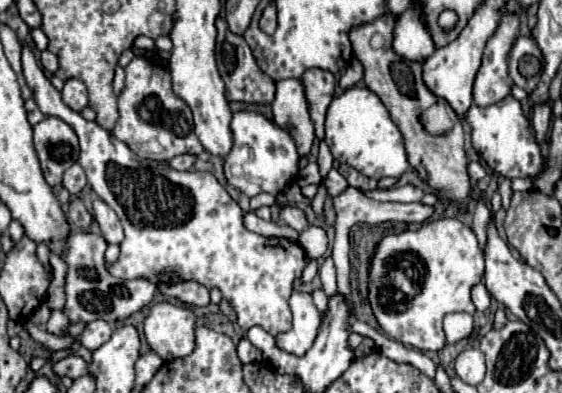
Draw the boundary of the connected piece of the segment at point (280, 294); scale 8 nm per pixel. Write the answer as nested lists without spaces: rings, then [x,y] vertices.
[[[22,45],[22,73],[32,89],[32,97],[38,103],[44,115],[54,115],[66,121],[80,139],[80,159],[78,163],[86,171],[88,185],[92,191],[108,203],[124,227],[124,241],[120,243],[120,259],[108,265],[110,273],[120,279],[146,279],[154,285],[158,283],[176,283],[176,281],[196,281],[202,283],[206,289],[220,289],[224,299],[238,315],[238,325],[242,329],[250,329],[254,325],[262,327],[270,335],[278,335],[290,329],[292,311],[288,307],[288,299],[294,289],[294,281],[302,277],[302,269],[308,265],[308,255],[298,243],[290,243],[288,239],[280,239],[274,243],[258,233],[252,233],[242,223],[242,209],[240,205],[226,193],[226,189],[218,183],[212,173],[200,171],[176,171],[166,163],[140,159],[136,153],[128,149],[122,141],[114,139],[112,133],[104,131],[96,121],[86,121],[80,113],[72,111],[68,105],[62,103],[60,93],[48,81],[44,71],[40,69],[34,51],[30,45]]]

